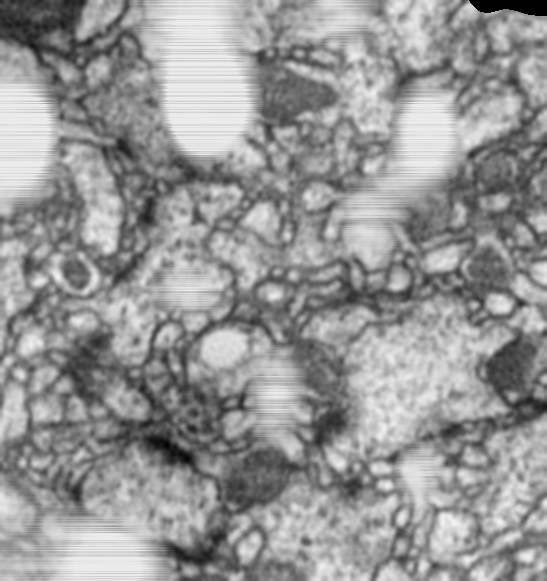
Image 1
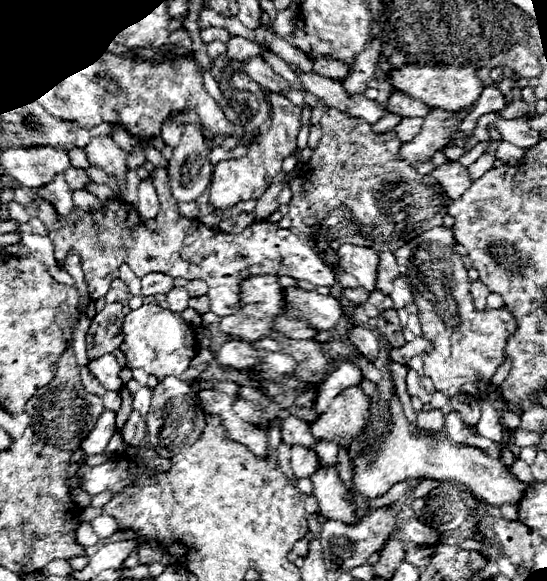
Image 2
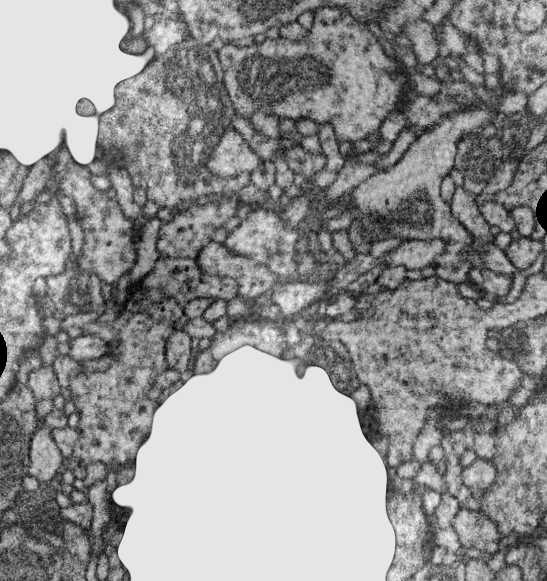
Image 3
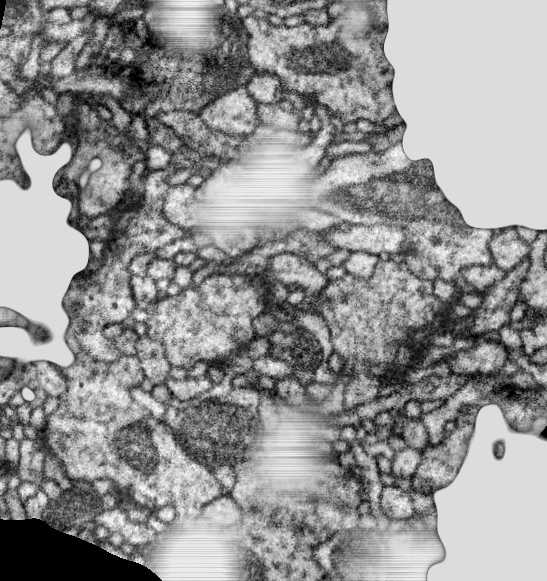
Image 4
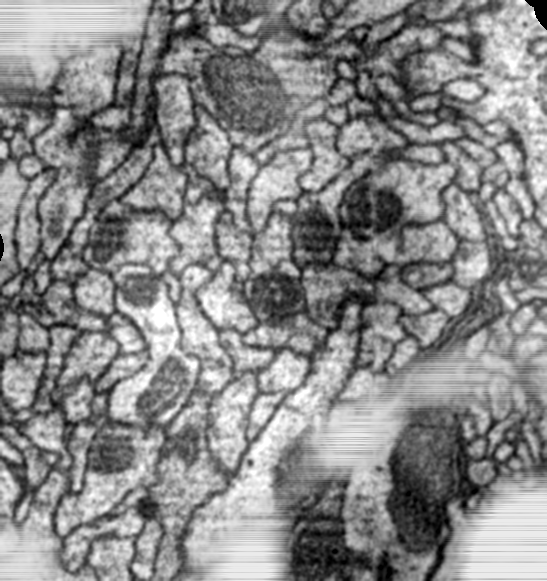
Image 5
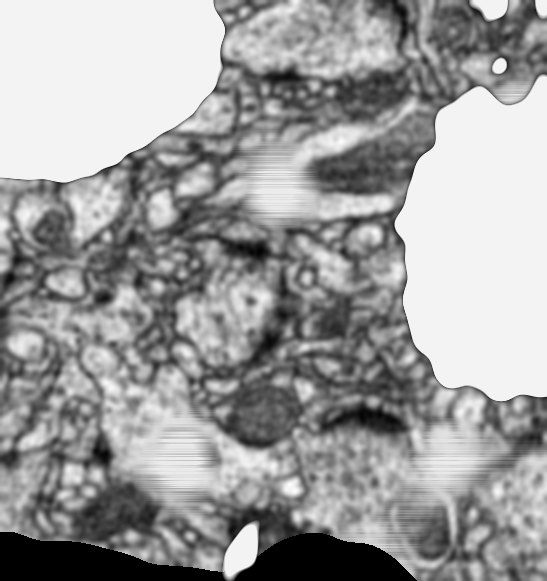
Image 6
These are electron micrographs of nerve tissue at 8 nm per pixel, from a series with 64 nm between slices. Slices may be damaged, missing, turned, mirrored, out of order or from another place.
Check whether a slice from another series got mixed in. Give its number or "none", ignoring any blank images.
5

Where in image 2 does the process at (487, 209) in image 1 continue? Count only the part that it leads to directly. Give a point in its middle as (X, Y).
(418, 535)

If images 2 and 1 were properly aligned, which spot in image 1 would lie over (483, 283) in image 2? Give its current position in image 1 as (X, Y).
(310, 48)

